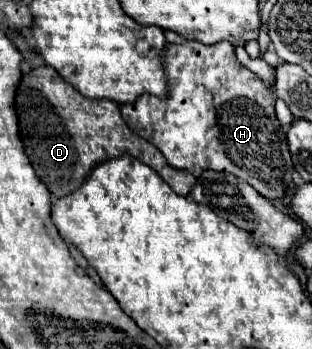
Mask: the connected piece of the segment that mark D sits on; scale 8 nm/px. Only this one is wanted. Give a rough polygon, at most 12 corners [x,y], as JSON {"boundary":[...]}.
{"boundary":[[54,68],[16,92],[26,156],[52,196],[124,154],[180,196],[168,166],[112,100],[90,100]]}

